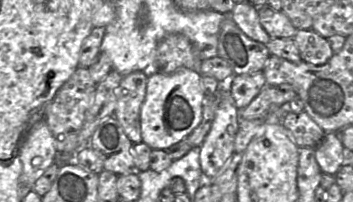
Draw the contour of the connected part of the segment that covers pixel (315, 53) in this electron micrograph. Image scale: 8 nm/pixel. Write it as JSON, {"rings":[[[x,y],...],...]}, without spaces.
{"rings":[[[298,30],[293,40],[306,63],[324,65],[334,54],[328,40],[313,30]]]}

